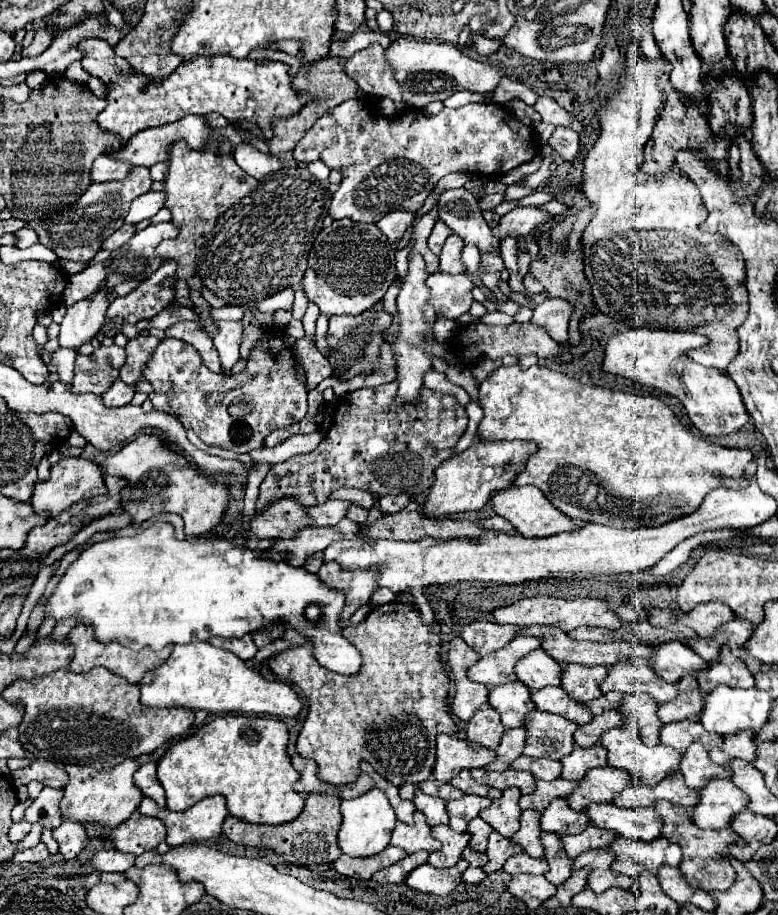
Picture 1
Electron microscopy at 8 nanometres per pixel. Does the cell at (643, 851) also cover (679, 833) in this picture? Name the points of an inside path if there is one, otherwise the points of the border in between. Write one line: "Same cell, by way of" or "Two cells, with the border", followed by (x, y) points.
Two cells, with the border (662, 837), (668, 838), (671, 842), (674, 842), (675, 844), (678, 844), (681, 847), (683, 859), (680, 865), (680, 869)

